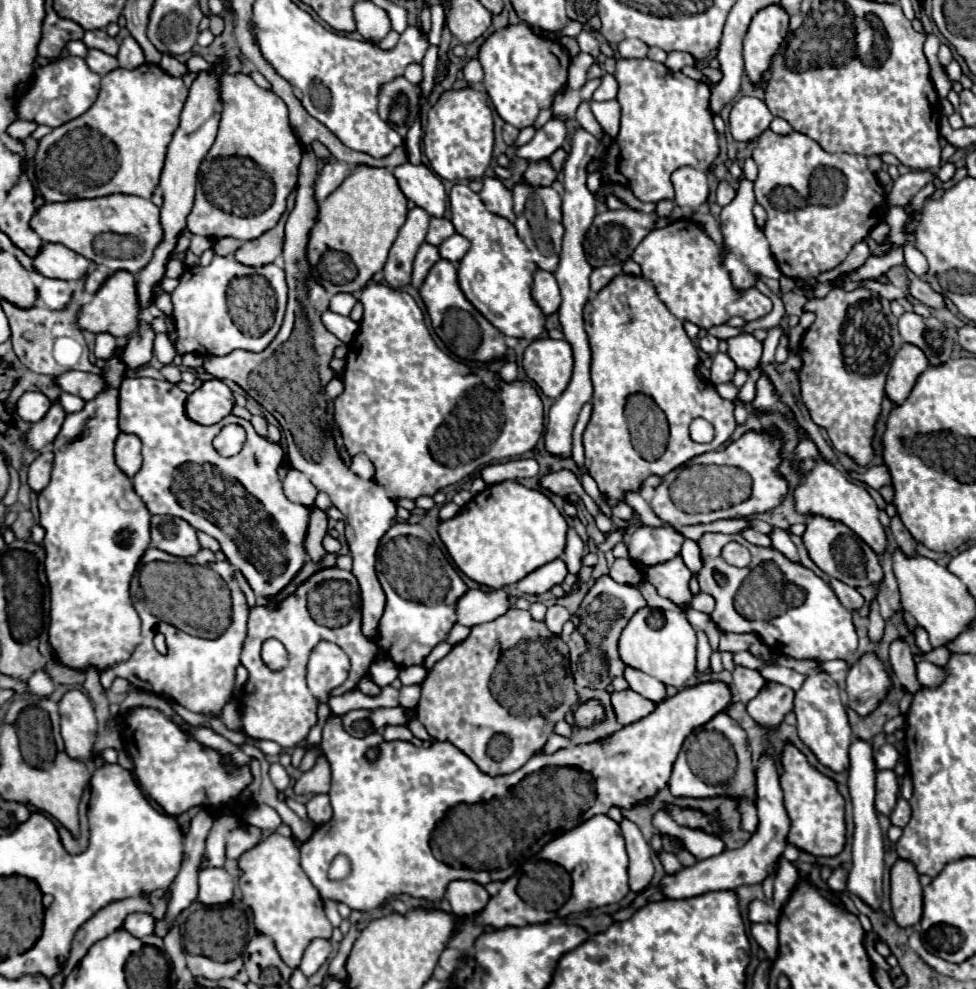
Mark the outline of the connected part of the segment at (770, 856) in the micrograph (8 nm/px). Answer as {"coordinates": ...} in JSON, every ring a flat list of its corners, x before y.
{"coordinates":[[767,749,759,757,755,775,757,775,757,813,759,813,757,831,751,835,751,839,741,849,725,851,717,857,703,859,693,867,681,869,677,875,665,875,659,883,665,897,687,899,687,897,703,895,707,891,733,889,739,885,755,885,755,883,761,883,769,873,775,873,777,859,787,845,789,817,787,817,785,807,783,807,783,791,779,785,779,771,777,771,777,763,775,763,771,749]]}

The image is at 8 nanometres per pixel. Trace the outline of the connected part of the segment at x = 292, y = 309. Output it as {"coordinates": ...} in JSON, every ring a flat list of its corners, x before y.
{"coordinates":[[311,145,303,147,303,157,297,169,297,199,295,209,289,213,285,223,285,275,289,285,289,303,285,321,277,337,261,353,251,353,235,349,223,357,205,357,205,371,217,379,229,379,245,389,257,403,261,403,271,415,277,417,285,441,287,441,287,461,293,469,305,473,309,481,323,493,329,495,331,503,345,515,345,539,353,557,351,573,357,577,363,601,363,633,373,639,377,633,377,623,385,609,385,595,375,575,375,557,381,537,395,521,395,503,387,497,385,489,375,481,365,481,357,477,339,457,335,447,335,437,327,421,327,399,325,385,331,379,341,379,329,363,333,359,333,349,341,345,321,323,321,313,329,309,327,291,311,277,307,263,307,241,313,225,317,223,317,201,315,201,315,179,317,179,317,157]]}

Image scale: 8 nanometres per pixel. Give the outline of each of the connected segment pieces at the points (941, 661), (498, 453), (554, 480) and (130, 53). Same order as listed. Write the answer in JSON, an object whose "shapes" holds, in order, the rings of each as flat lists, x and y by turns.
{"shapes":[[[939,647,939,649,933,649,931,653,925,653,925,655,923,655,923,659,933,661,935,665,941,665,941,667,949,661,949,657,951,657,951,651,949,651,947,647]],[[369,283,359,301,365,307,365,315,361,321,361,329,357,333,357,337,349,343,349,353,347,353,347,367,343,371,343,383,345,383,345,391,335,399,335,421,339,425,339,439,337,445,345,447,347,453,353,457,357,453,365,453,377,473,375,473,375,481,393,489,393,493,397,497,409,497,409,499,417,499,421,495,429,495,433,497,439,489,453,485,457,481,461,481,465,475,471,475,475,469,483,469,485,465,493,463,493,461,503,461,503,459,511,459,517,455,523,455,525,451,531,451,537,441,543,435,543,403,537,395,537,391,531,387,531,383,523,383,523,381,513,381,513,383,503,383,499,379,497,373,491,373,489,369,479,369,477,373,473,373,465,363,461,361,453,361,449,355,445,355,433,341,433,337,429,335,429,329,425,327,423,321,423,313,419,309,419,305,415,303,415,299,399,289,393,289,385,283]],[[563,469,563,471,557,471,557,473,545,475,545,477,541,477,541,479,539,479,539,485,541,485,543,489,547,489,547,491,551,491,551,493,559,495,559,497,567,497,569,493,577,493,577,495,583,499,583,503,585,503,587,511,589,511,593,517,597,517,599,509,597,509,597,505,593,503,593,499,583,491,581,481,577,479,577,475,575,475,575,473,571,473,571,471,567,471,567,469]],[[133,37,123,39,119,55,117,55,117,61,119,61,119,67,123,67,123,69,135,69,135,67,145,63,143,49,139,47,139,43]]]}

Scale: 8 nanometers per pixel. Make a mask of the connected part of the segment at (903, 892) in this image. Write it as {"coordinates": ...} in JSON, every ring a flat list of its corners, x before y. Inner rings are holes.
{"coordinates":[[897,859,891,867,891,907,901,927,913,927,921,919,923,897,919,873,907,859]]}

